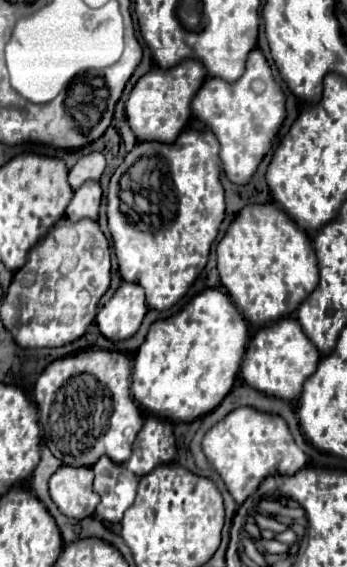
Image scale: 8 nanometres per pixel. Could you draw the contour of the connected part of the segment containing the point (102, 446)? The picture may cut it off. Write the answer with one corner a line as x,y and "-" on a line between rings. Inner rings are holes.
85,349
55,359
35,383
35,403
43,441
65,465
93,465
101,455
125,463
143,427
143,411
131,397
131,357
121,351

